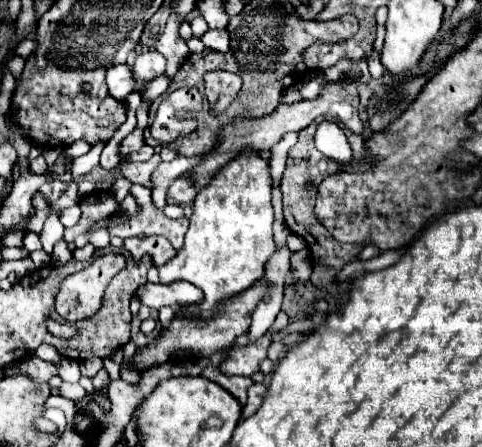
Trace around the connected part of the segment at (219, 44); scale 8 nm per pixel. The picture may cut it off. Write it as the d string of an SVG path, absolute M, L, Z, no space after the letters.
M224 28L224 30L208 30L204 36L202 36L202 42L212 48L212 50L218 50L218 52L228 52L230 48L230 32Z

